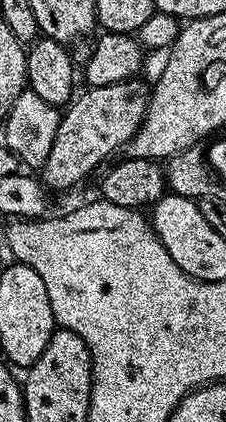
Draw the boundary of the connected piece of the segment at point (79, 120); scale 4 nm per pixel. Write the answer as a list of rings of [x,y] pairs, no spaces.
[[[131,79],[112,83],[108,87],[90,87],[85,91],[79,92],[71,100],[70,104],[65,106],[60,127],[56,127],[56,140],[52,142],[52,151],[48,151],[48,159],[40,170],[40,180],[47,189],[57,191],[57,189],[70,189],[73,185],[78,185],[97,165],[104,161],[109,162],[114,152],[125,150],[126,145],[134,136],[140,127],[140,123],[146,114],[146,102],[148,100],[147,86],[141,85],[141,80]]]

